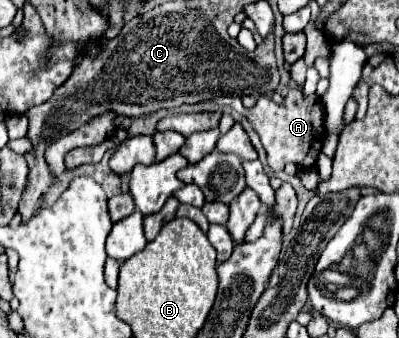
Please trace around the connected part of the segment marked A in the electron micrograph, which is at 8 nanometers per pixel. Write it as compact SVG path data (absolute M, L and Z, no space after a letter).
M293 88L293 90L289 90L289 94L287 94L287 98L285 98L285 102L283 104L275 104L271 98L267 98L267 96L261 96L259 100L257 100L257 104L255 104L255 111L247 110L245 106L242 104L242 100L239 98L241 102L237 102L237 100L233 100L233 110L237 110L239 114L243 114L243 116L247 116L249 118L249 122L255 126L255 132L259 134L259 138L261 138L261 142L263 142L263 148L267 150L267 160L269 160L269 166L273 168L273 170L283 170L285 168L285 164L289 164L289 162L295 162L297 166L301 166L301 168L313 168L315 166L315 160L317 160L317 154L321 152L321 146L323 146L323 140L325 140L325 130L323 130L323 106L319 104L319 98L317 96L303 96L301 94L301 88Z

